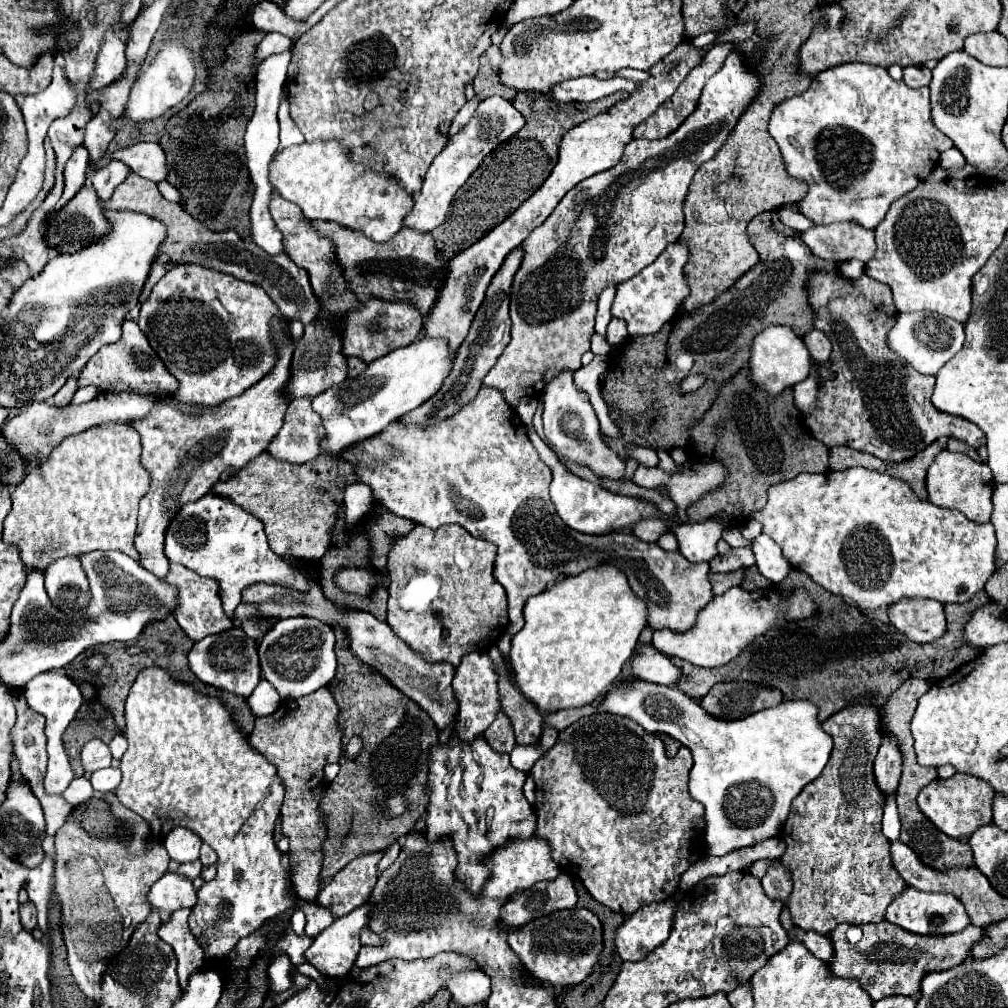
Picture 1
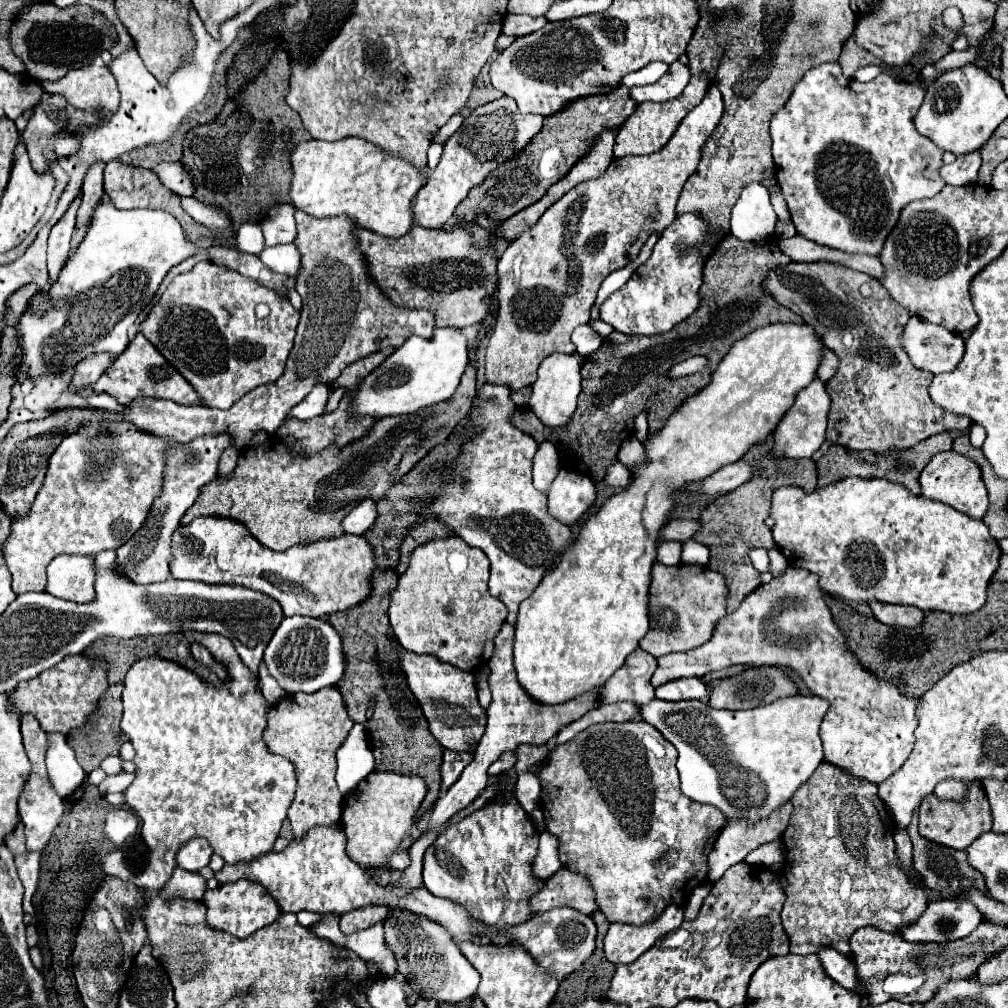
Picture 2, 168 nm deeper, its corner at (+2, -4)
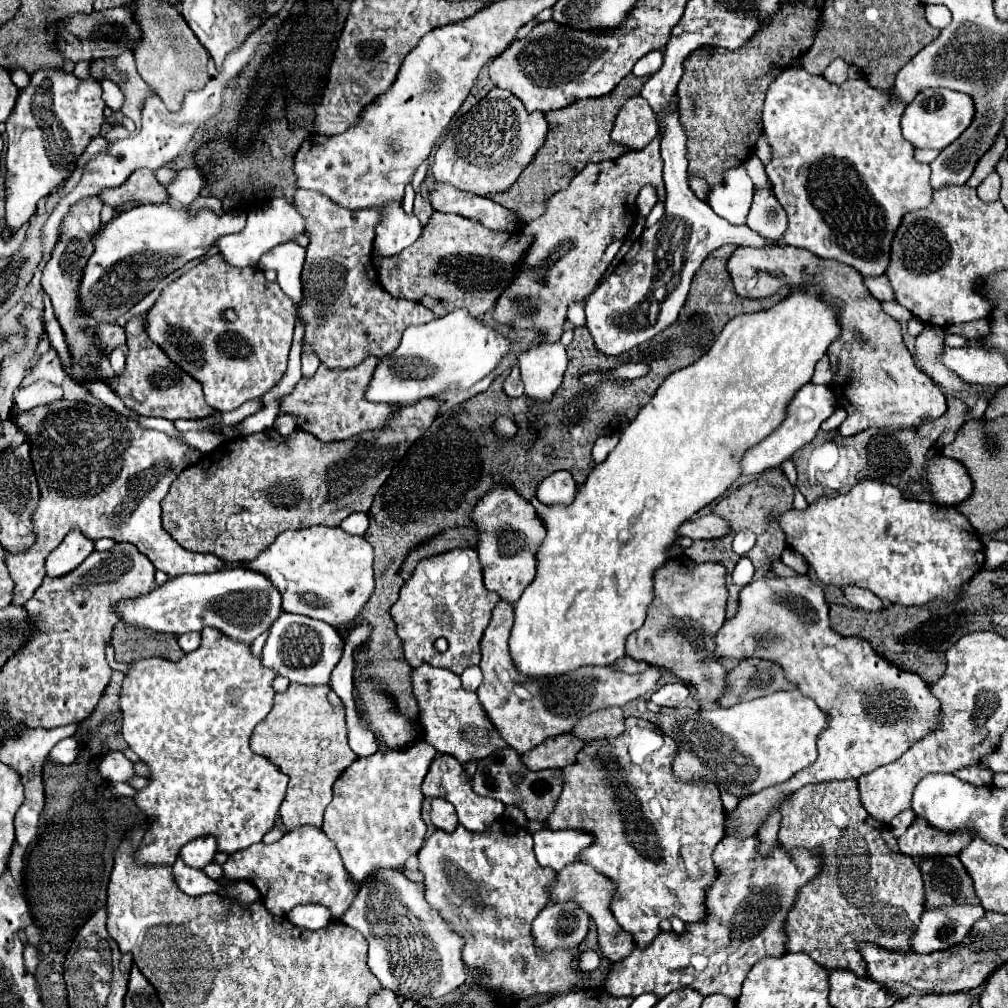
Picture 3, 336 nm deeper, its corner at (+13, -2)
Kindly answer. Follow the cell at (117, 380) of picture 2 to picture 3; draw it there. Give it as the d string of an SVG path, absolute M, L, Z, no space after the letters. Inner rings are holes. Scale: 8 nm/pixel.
M144 314L132 318L126 324L126 366L122 374L104 378L104 382L116 392L116 396L124 402L126 408L142 414L142 416L160 416L168 420L188 418L200 420L210 416L214 410L204 400L202 386L190 376L184 374L146 334L144 334Z

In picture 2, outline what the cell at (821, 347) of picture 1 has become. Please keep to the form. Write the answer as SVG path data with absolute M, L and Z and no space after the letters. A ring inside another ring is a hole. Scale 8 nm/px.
M825 348L825 350L823 350L821 366L819 366L819 370L817 370L817 378L819 378L821 382L829 382L829 380L835 376L837 368L839 368L839 358L835 356L835 352L831 352L829 348Z

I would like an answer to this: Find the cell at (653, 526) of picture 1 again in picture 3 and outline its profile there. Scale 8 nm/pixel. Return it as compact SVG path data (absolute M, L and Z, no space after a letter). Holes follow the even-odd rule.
M708 514L708 516L702 516L702 518L696 518L696 520L686 520L680 530L678 530L678 536L688 536L692 540L708 540L708 538L720 538L728 532L728 524L714 516L714 514Z

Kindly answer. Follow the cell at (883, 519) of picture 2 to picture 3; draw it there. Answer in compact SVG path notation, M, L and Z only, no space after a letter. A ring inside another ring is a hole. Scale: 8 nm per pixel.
M860 480L852 490L838 494L838 496L820 496L816 502L808 504L806 510L788 510L784 514L778 516L778 526L782 528L782 532L786 534L786 544L794 550L800 552L804 556L804 560L808 562L808 566L814 570L814 574L818 576L818 580L826 586L836 586L836 588L846 588L846 586L858 586L864 590L874 592L882 602L888 604L902 604L902 606L924 606L932 600L940 600L940 602L956 602L956 598L960 600L960 592L964 590L964 586L972 580L972 576L976 572L980 572L984 568L984 542L980 540L978 532L972 528L972 524L968 522L968 518L958 512L952 506L938 506L932 502L918 502L918 500L910 500L904 498L904 494L892 486L892 484L884 484L880 480Z

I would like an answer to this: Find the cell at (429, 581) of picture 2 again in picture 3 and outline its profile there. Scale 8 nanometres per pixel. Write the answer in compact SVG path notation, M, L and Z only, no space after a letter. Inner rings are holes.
M454 548L454 550L420 560L418 566L414 568L412 576L400 588L400 596L390 610L398 636L404 642L404 656L406 656L408 664L412 668L416 668L416 666L428 662L432 666L452 670L454 674L462 674L464 668L476 666L480 662L480 638L482 638L482 634L490 622L490 614L498 602L500 602L500 596L492 594L484 588L482 566L478 562L478 552L474 548ZM436 638L448 640L446 652L438 652L434 648Z

